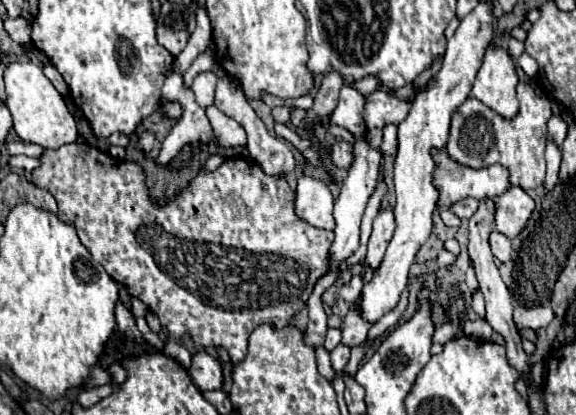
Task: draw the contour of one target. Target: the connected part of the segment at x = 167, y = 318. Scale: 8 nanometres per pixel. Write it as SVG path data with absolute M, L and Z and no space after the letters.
M69 143L69 145L63 145L59 149L45 149L43 155L39 157L39 163L41 165L31 171L31 183L35 183L41 189L47 189L55 197L55 201L59 205L57 217L63 223L75 225L81 243L91 251L93 259L97 263L101 263L105 267L105 271L115 281L123 283L133 297L141 299L149 307L149 311L153 311L159 317L161 325L169 331L169 335L179 339L179 337L183 337L183 333L189 333L193 337L195 345L223 347L223 349L227 349L233 365L237 365L237 363L241 363L245 359L245 355L247 355L247 337L251 335L251 331L257 325L269 323L275 329L283 329L285 325L291 323L291 317L305 307L315 283L323 277L323 273L329 267L329 247L331 247L331 241L333 241L333 231L323 231L323 229L311 227L305 221L301 221L293 211L295 191L289 187L285 175L267 175L253 159L243 159L243 157L225 159L215 171L207 171L207 169L201 167L201 171L195 175L195 179L191 179L191 183L183 191L179 191L171 201L167 201L163 205L157 203L149 195L149 189L145 185L145 171L143 171L141 165L137 165L133 161L115 159L107 151L101 151L101 149L97 149L97 147L89 145L89 143L81 143L81 145L79 143Z

